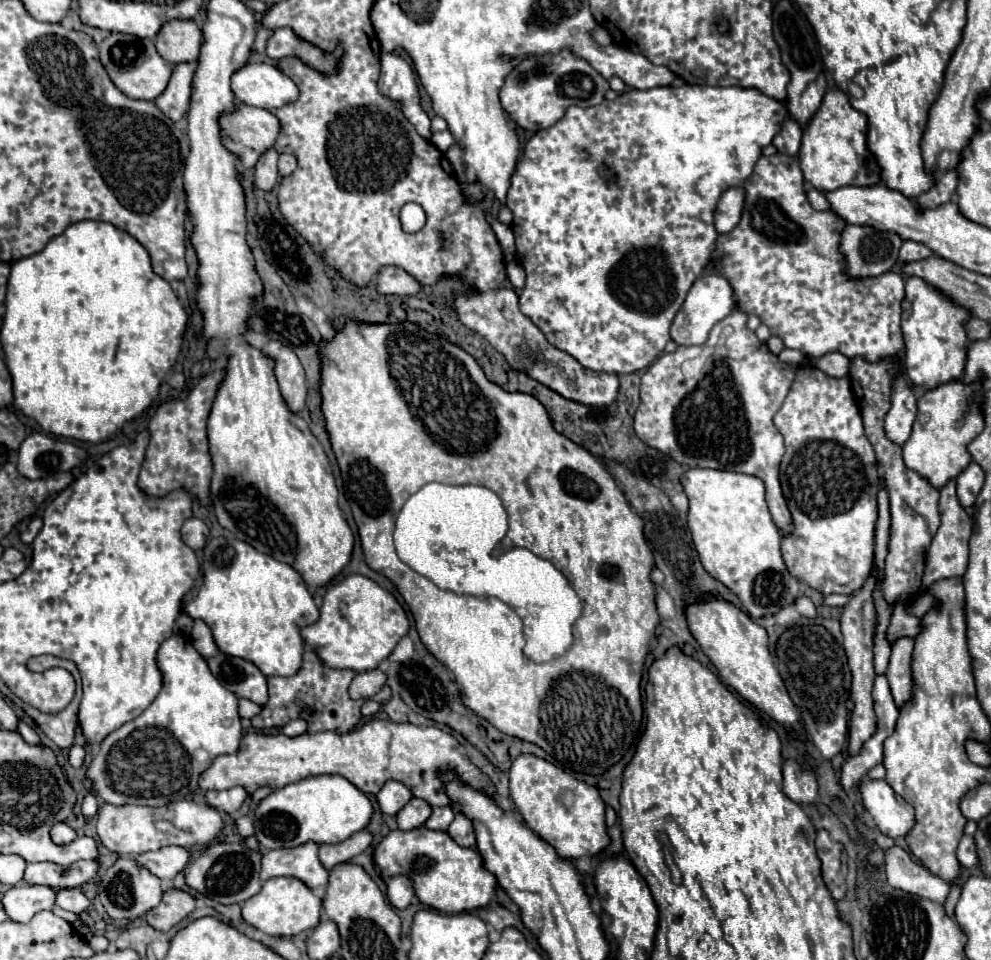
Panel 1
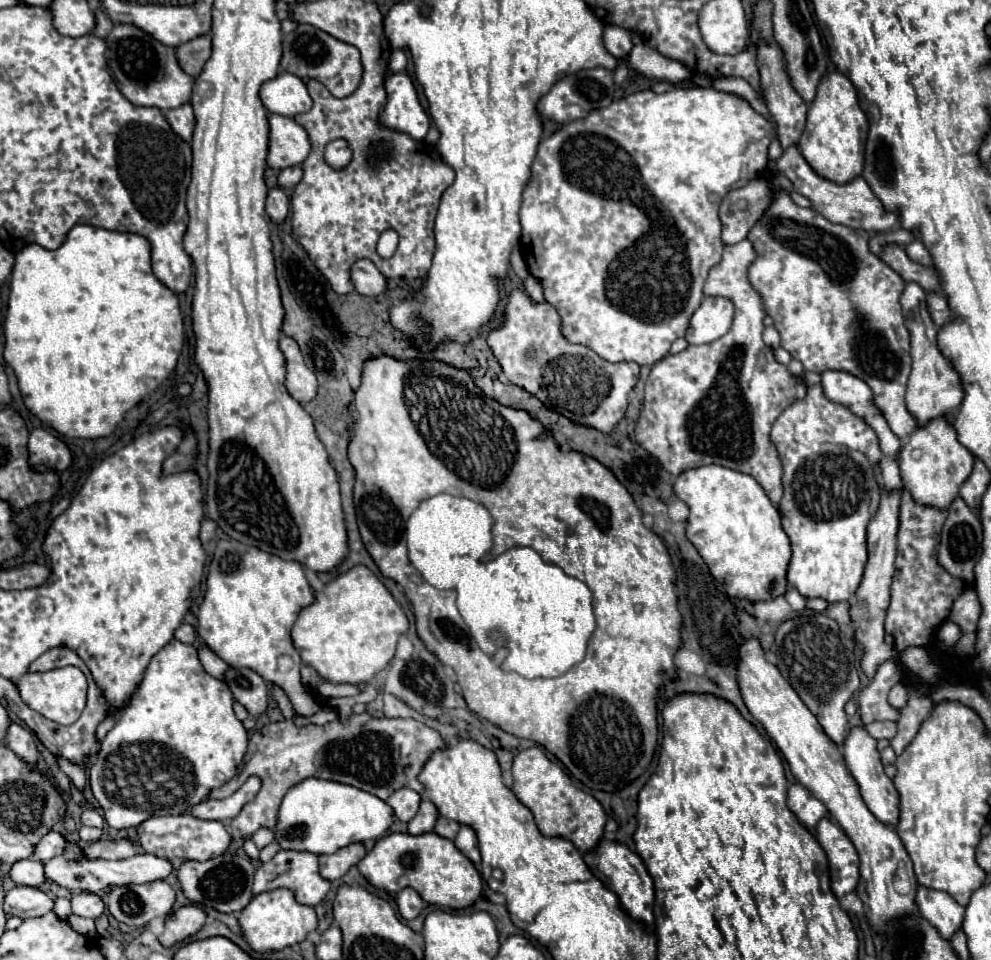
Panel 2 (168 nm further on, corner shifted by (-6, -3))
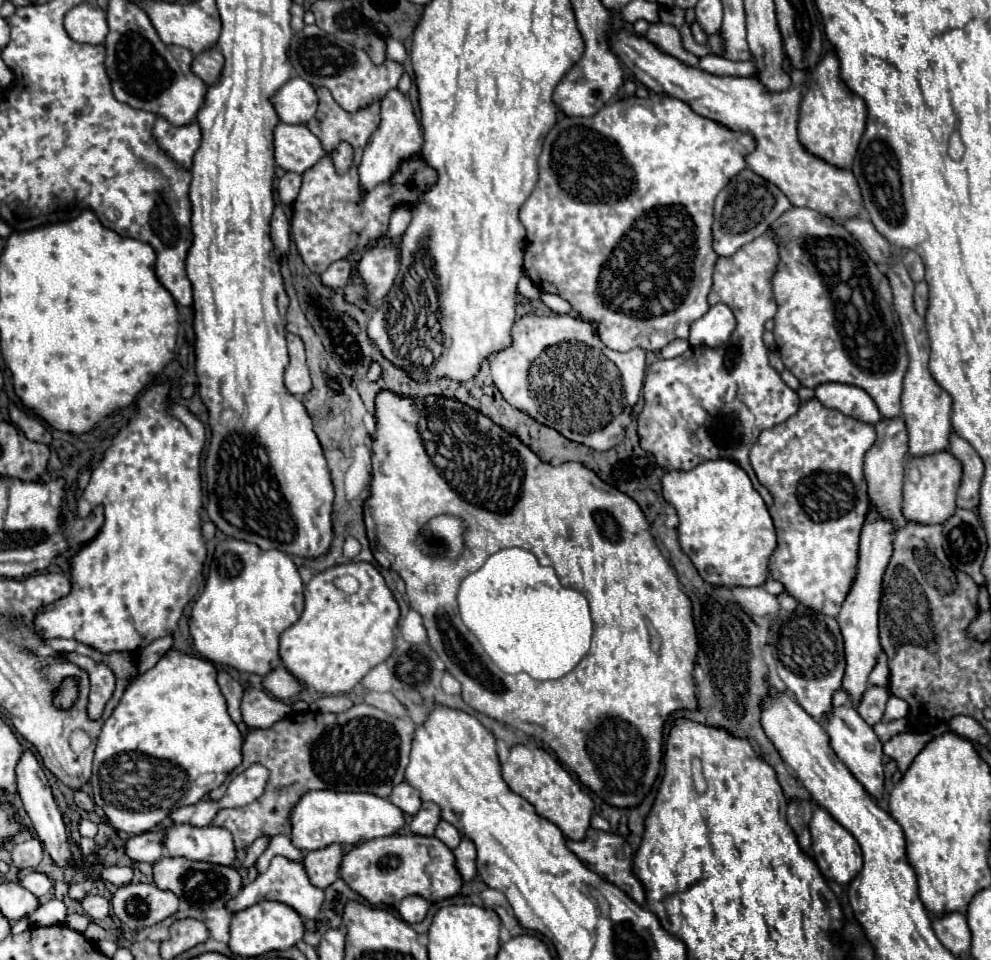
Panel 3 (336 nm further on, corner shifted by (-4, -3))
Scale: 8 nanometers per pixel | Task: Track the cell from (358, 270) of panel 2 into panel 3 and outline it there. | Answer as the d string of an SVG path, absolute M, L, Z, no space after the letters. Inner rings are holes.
M340 260L340 262L334 262L322 276L322 282L330 288L342 288L350 282L352 278L352 264L348 260Z

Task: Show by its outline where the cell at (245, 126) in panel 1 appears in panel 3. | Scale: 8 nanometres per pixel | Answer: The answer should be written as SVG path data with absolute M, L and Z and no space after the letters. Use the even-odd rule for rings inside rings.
M278 122L274 128L274 158L280 168L302 174L324 154L320 140L304 124Z

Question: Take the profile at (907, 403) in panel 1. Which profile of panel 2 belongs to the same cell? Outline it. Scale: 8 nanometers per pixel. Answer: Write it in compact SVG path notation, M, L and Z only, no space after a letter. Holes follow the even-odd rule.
M776 172L770 174L770 180L776 188L776 200L748 234L748 240L754 244L758 254L748 274L752 286L762 296L766 314L774 320L774 326L780 332L782 348L788 350L792 358L800 360L808 372L822 374L826 370L842 370L856 378L864 378L890 430L900 440L908 438L918 424L906 410L904 402L906 382L910 376L910 334L904 326L898 300L906 282L870 252L870 236L866 230L828 222L812 208L796 206L788 196L792 184Z

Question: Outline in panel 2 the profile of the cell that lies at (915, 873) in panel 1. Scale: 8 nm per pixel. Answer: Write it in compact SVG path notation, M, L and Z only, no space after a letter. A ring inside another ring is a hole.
M920 886L916 894L916 906L922 918L926 918L946 940L950 940L954 932L962 928L964 908L958 902L954 902L954 898L946 892L928 890Z

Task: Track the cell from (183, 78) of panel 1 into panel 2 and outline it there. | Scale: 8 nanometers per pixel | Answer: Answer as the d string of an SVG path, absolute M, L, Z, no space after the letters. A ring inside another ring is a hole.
M184 104L184 106L174 108L174 110L166 110L164 116L170 122L172 130L184 142L190 142L192 140L192 132L194 132L194 126L196 126L196 118L194 118L194 112L192 112L192 106L190 104Z

